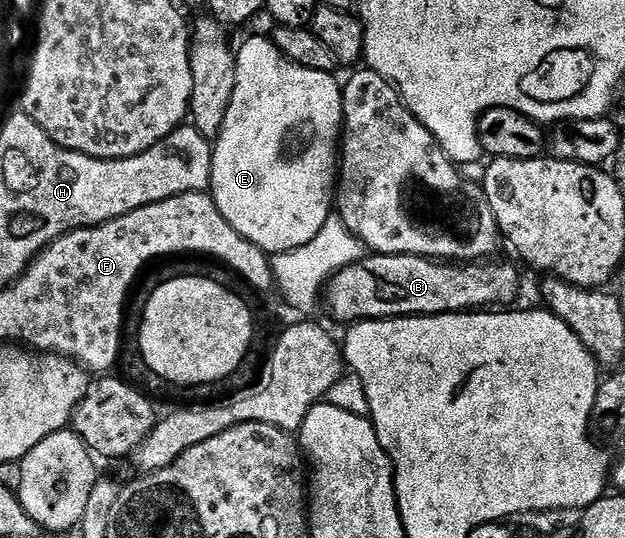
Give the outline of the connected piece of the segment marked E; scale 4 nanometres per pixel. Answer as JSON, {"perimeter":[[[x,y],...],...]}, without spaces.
{"perimeter":[[[267,35],[252,36],[245,42],[236,52],[236,81],[234,82],[234,94],[230,98],[230,110],[226,110],[226,122],[222,122],[222,130],[220,135],[214,141],[212,149],[212,183],[210,185],[210,195],[212,201],[218,206],[218,210],[222,214],[222,218],[226,218],[226,222],[230,222],[230,226],[234,226],[234,230],[238,230],[238,234],[242,234],[242,238],[246,238],[254,246],[258,246],[267,254],[275,254],[278,252],[289,252],[298,246],[306,246],[306,242],[310,242],[310,238],[314,238],[314,234],[318,234],[318,230],[322,230],[322,226],[327,222],[329,216],[334,212],[334,197],[338,187],[338,153],[342,148],[342,133],[344,131],[344,93],[342,91],[341,81],[336,81],[337,77],[331,72],[319,72],[318,70],[306,70],[306,66],[298,66],[294,62],[287,60],[276,45],[272,43]]]}

